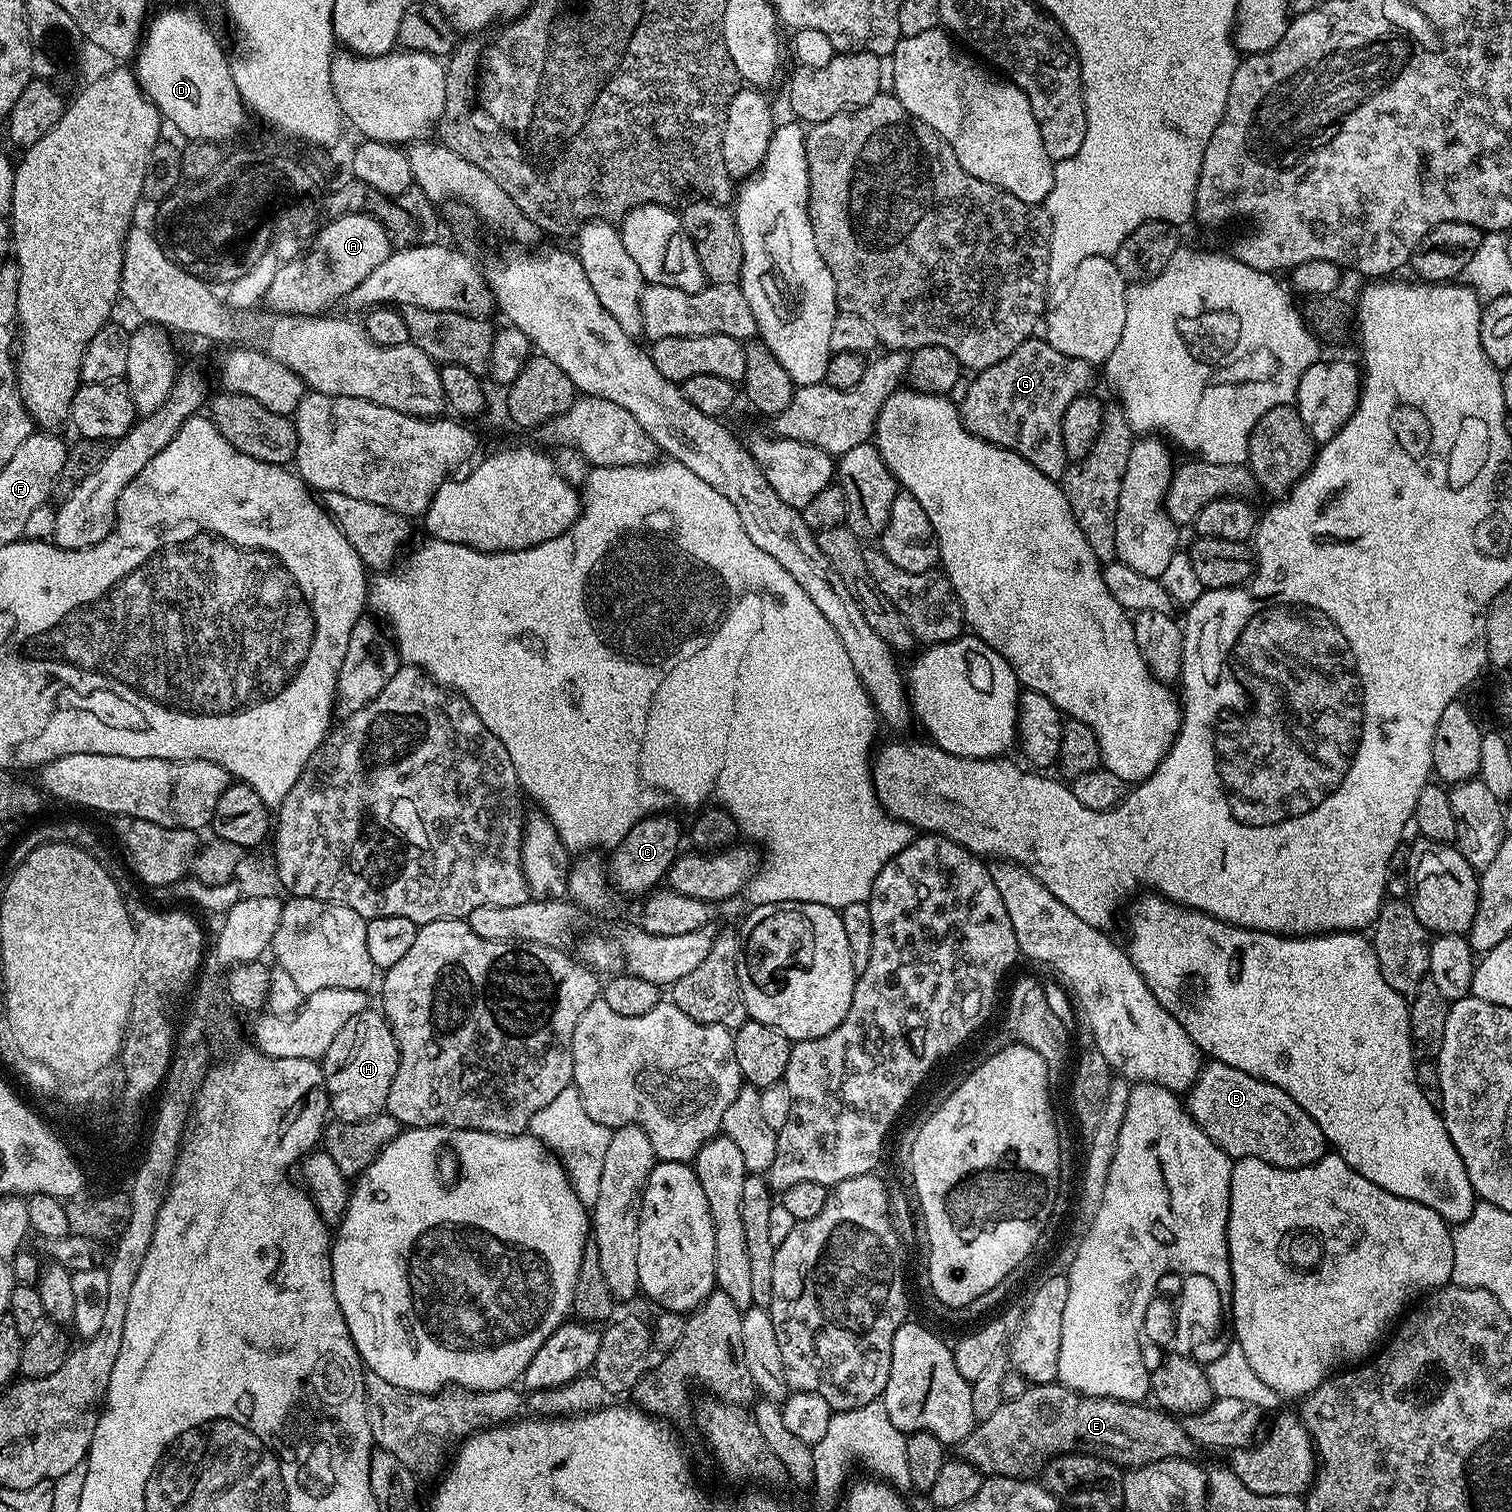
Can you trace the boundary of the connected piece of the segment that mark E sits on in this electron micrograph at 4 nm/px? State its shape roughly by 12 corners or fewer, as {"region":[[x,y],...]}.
{"region":[[1034,1384],[958,1452],[985,1477],[1035,1477],[1066,1452],[1124,1470],[1191,1457],[1173,1415]]}

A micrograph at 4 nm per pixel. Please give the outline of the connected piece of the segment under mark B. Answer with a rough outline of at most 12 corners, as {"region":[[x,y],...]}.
{"region":[[1209,1059],[1186,1093],[1233,1158],[1304,1168],[1330,1152],[1286,1090]]}

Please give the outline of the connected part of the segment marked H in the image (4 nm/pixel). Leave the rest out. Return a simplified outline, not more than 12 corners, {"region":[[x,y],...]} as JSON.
{"region":[[383,1011],[338,1030],[322,1057],[331,1115],[385,1111],[398,1042]]}

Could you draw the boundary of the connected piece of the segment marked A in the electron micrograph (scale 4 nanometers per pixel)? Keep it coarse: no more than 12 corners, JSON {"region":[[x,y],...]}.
{"region":[[349,212],[274,275],[276,314],[319,316],[394,244],[371,214]]}

